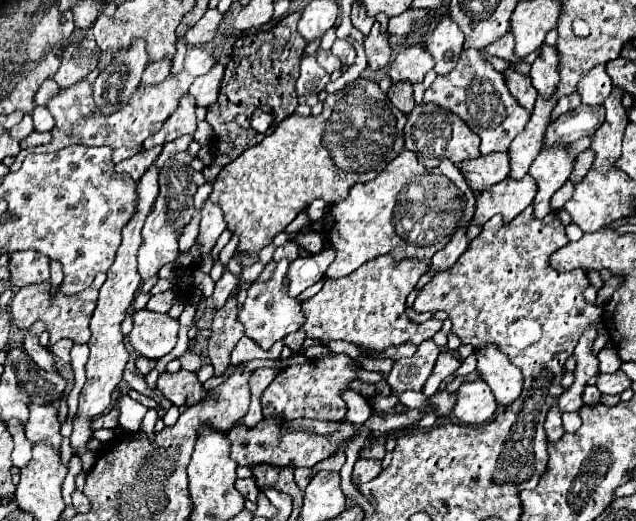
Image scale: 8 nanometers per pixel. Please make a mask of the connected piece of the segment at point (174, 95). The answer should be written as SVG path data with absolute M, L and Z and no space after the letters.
M191 47L187 51L185 65L183 65L181 73L169 75L165 81L161 81L157 85L137 87L133 97L117 111L117 115L103 115L101 113L101 109L93 101L93 89L87 79L79 81L73 87L61 89L47 103L47 109L51 111L53 119L55 119L55 127L51 129L51 135L53 135L51 141L41 151L51 153L51 151L59 151L67 145L81 143L81 145L109 145L115 151L115 157L113 157L115 163L133 157L137 151L143 149L143 141L149 135L157 133L161 129L161 125L165 123L165 119L175 111L179 99L185 95L185 91L189 89L193 79L199 75L205 75L213 63L215 63L215 59L209 51L205 51L201 47Z

